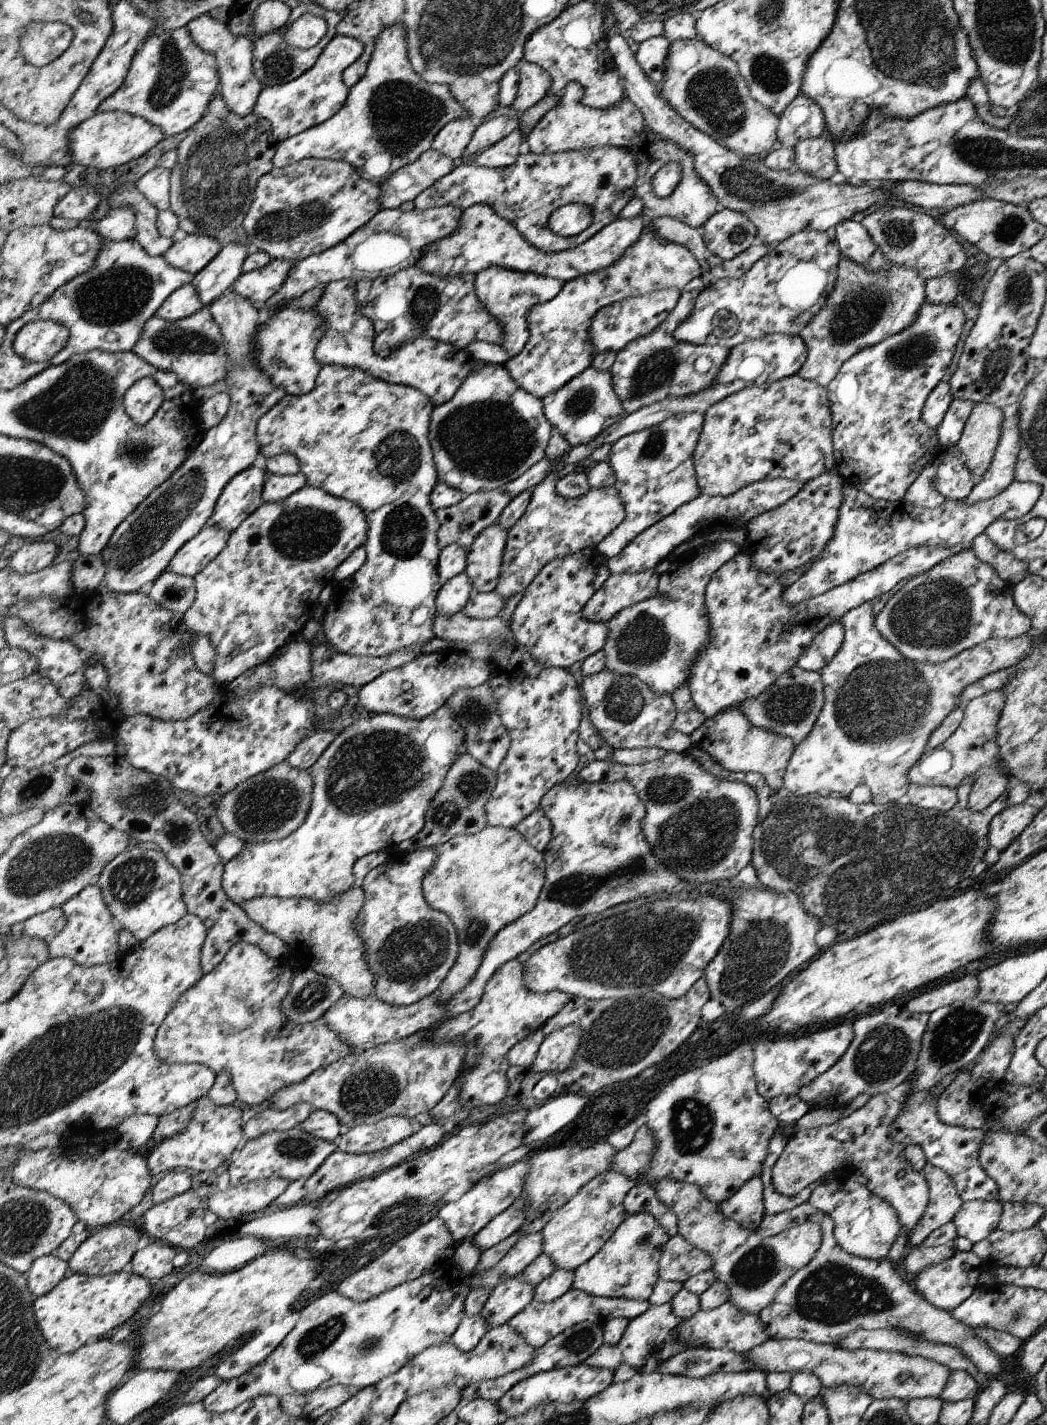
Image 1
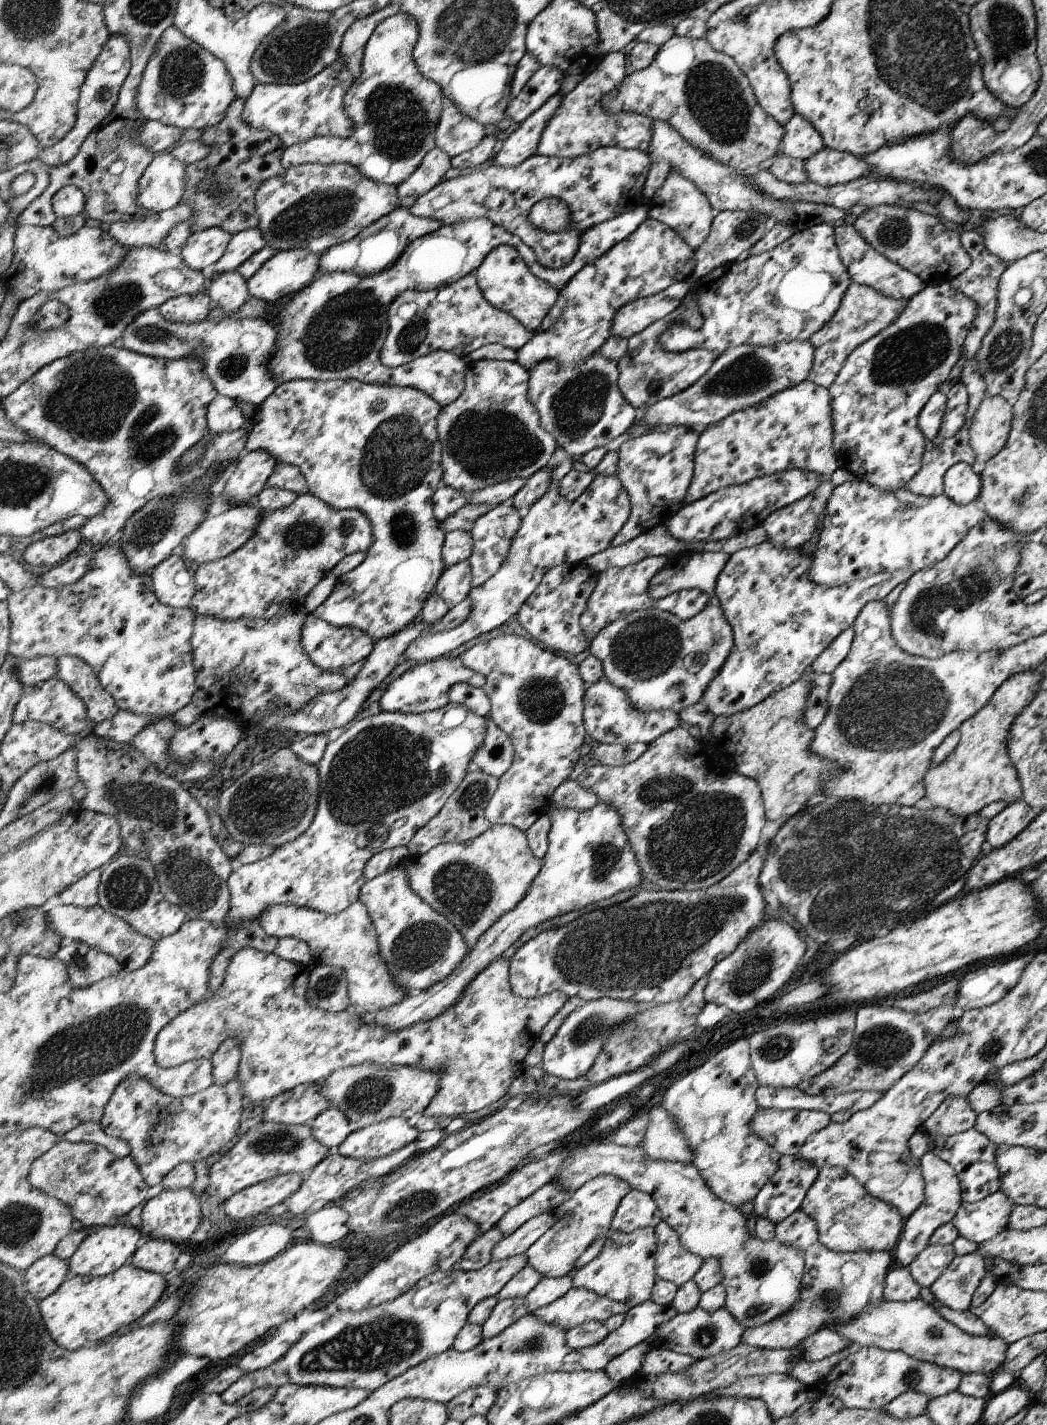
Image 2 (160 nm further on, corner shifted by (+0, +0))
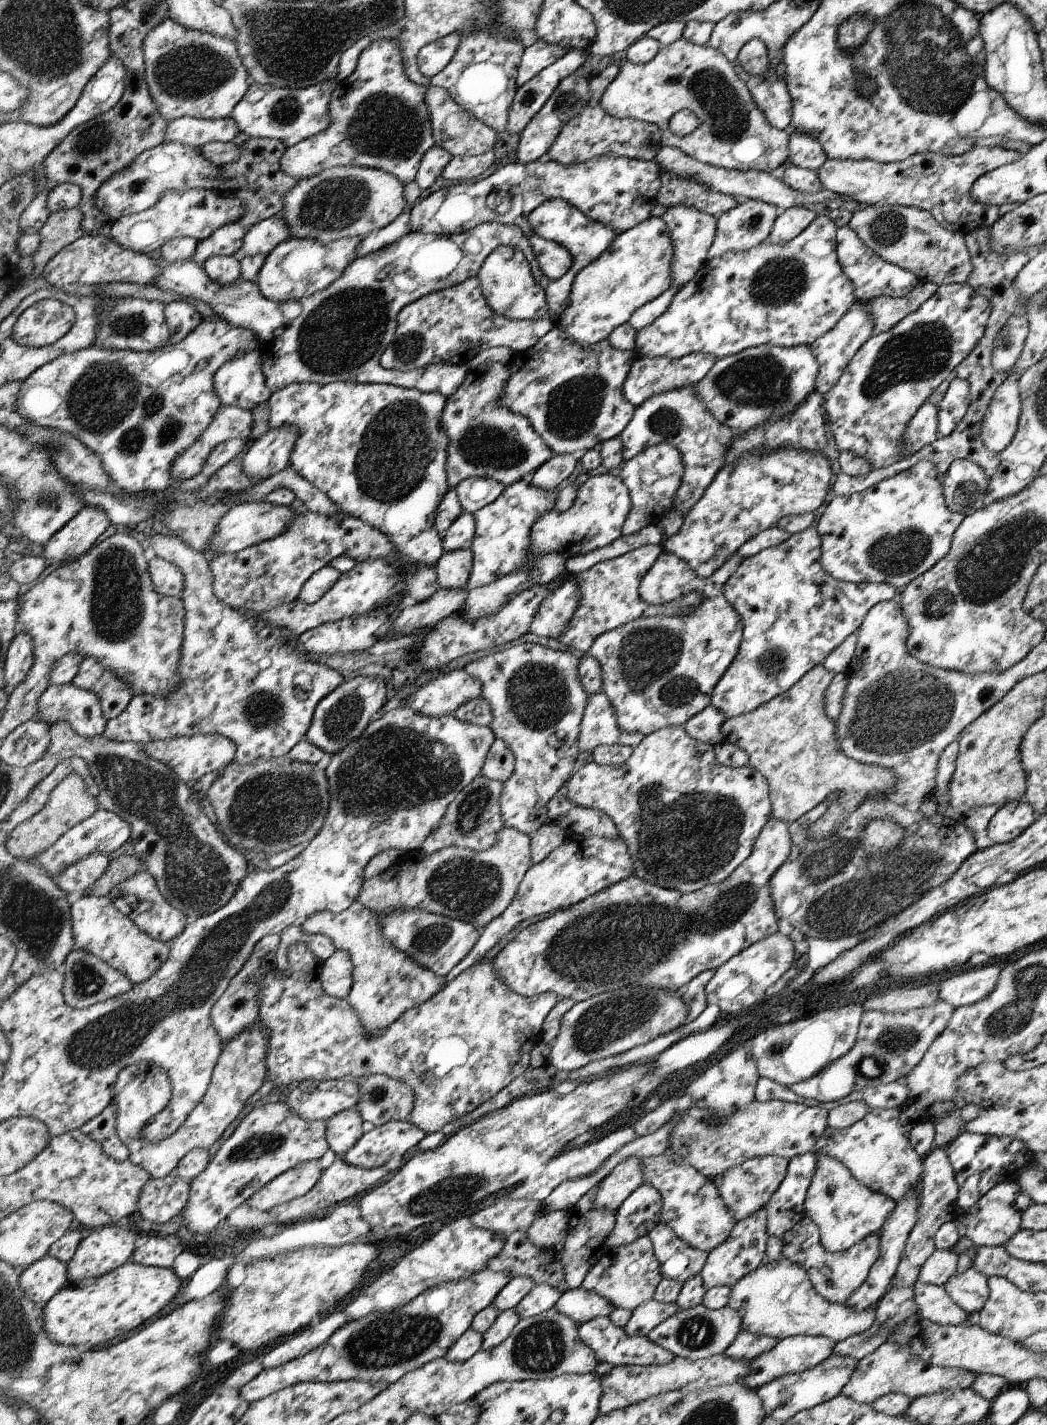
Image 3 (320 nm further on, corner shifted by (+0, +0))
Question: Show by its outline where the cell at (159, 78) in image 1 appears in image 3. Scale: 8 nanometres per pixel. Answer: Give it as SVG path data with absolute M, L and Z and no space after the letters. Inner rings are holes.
M168 18L145 40L147 78L161 113L170 120L182 117L223 119L245 98L249 72L234 39L199 31Z

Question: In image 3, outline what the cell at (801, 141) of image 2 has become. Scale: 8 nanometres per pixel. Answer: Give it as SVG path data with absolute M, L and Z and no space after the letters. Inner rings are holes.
M791 131L790 164L817 171L828 160L825 147L814 137Z

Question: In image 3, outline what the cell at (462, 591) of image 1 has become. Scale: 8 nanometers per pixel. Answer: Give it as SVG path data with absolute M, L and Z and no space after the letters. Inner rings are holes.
M473 550L444 551L435 564L437 583L440 588L461 589L467 586L473 570Z

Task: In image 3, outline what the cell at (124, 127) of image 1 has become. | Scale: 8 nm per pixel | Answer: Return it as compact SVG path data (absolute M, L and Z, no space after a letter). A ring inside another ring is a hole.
M231 116L216 120L182 117L172 121L167 131L166 144L176 141L195 147L202 147L216 141L233 142L241 132Z

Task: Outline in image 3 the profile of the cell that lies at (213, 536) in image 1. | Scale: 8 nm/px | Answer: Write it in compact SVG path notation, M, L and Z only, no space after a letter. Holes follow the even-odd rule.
M268 501L240 503L234 506L222 519L217 527L211 547L217 552L235 553L252 545L276 538L289 529L298 513L293 508L280 506Z

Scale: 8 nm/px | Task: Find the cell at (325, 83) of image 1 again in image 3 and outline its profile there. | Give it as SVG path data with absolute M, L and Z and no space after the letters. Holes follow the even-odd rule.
M328 79L320 85L312 85L305 89L275 87L254 82L249 86L244 100L233 110L231 117L242 133L251 137L276 139L289 148L329 127L333 121L329 112L329 102L332 101L340 80Z

